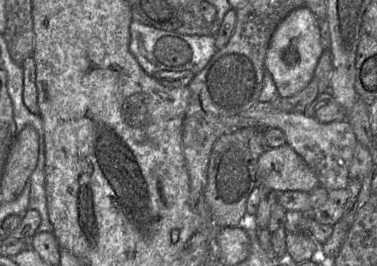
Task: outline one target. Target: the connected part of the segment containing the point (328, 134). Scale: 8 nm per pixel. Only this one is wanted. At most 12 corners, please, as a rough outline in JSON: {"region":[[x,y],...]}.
{"region":[[257,102],[232,129],[281,129],[328,191],[347,189],[358,140],[321,123]]}

